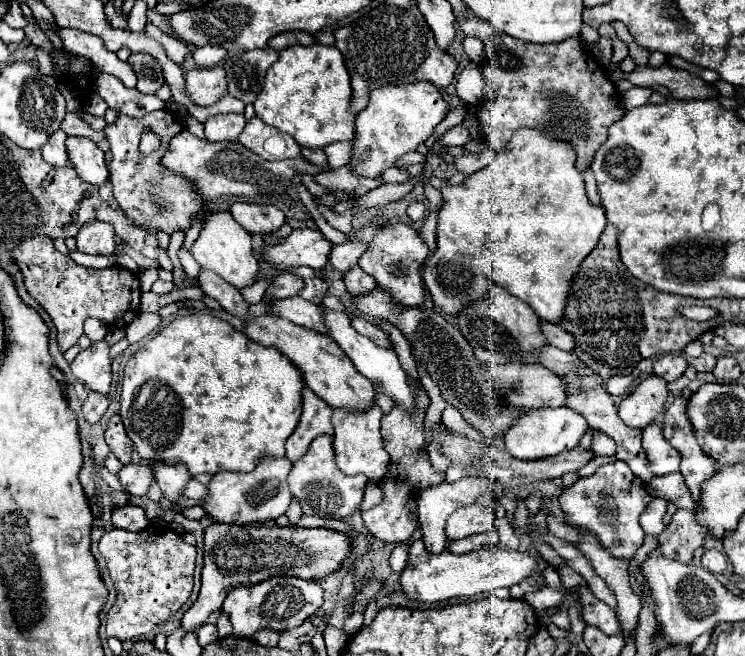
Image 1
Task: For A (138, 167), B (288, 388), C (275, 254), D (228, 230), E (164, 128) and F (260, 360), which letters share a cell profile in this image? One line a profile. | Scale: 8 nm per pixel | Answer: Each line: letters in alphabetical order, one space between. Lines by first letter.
A E
B F
C
D

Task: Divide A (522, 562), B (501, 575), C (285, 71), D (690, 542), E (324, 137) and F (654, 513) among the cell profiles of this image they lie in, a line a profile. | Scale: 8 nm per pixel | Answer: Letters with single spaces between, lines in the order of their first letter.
A B
C E
D
F

